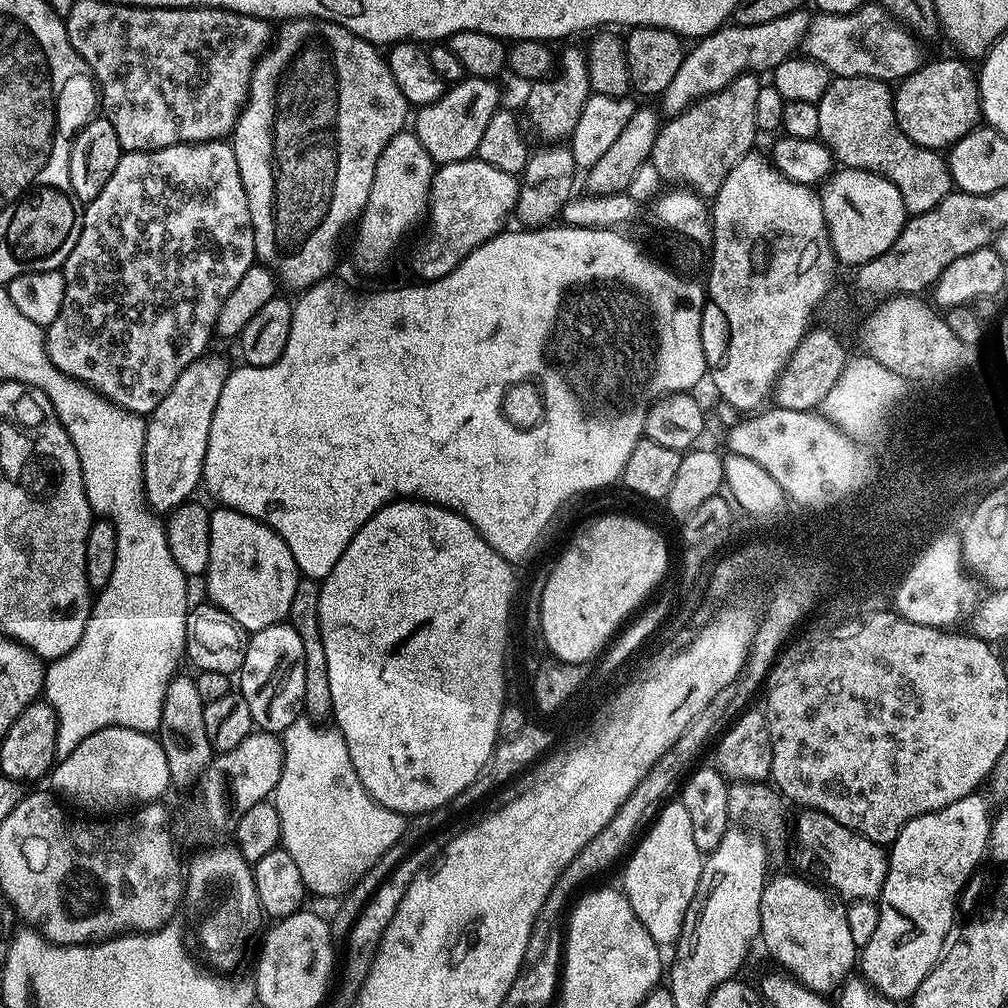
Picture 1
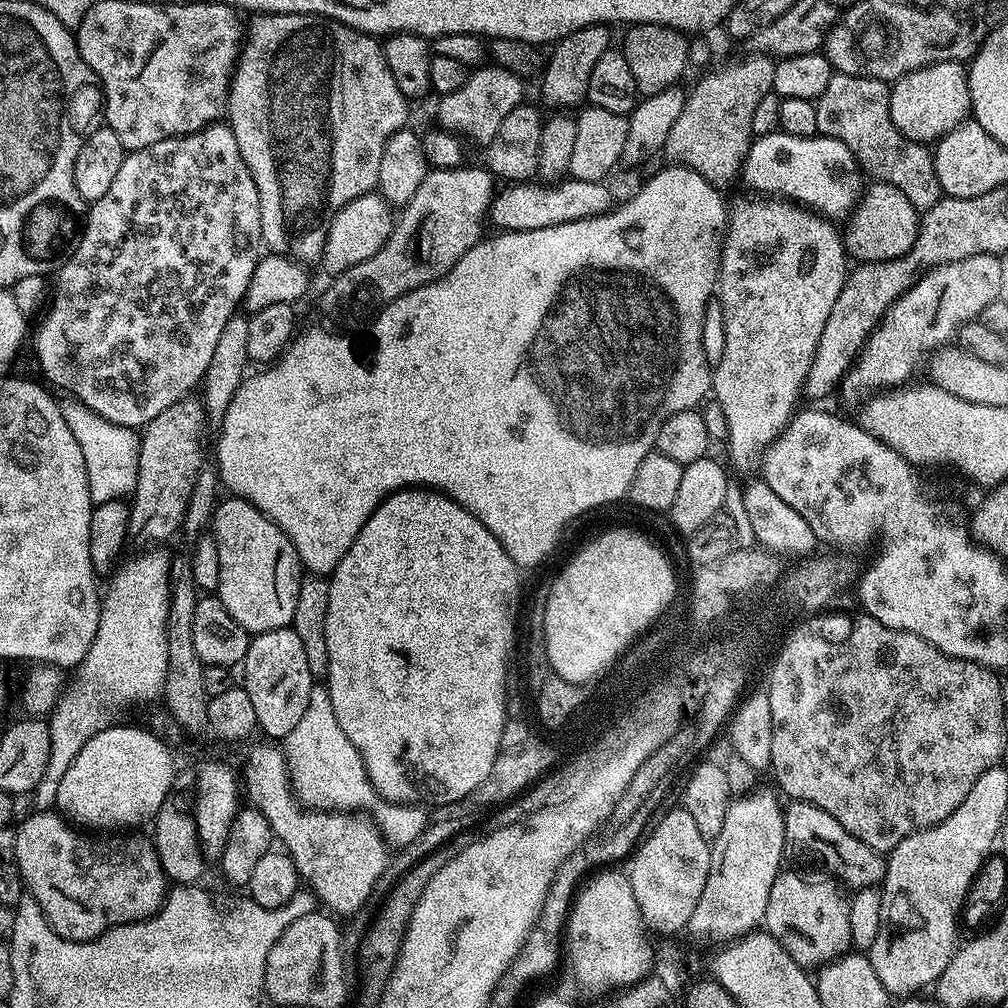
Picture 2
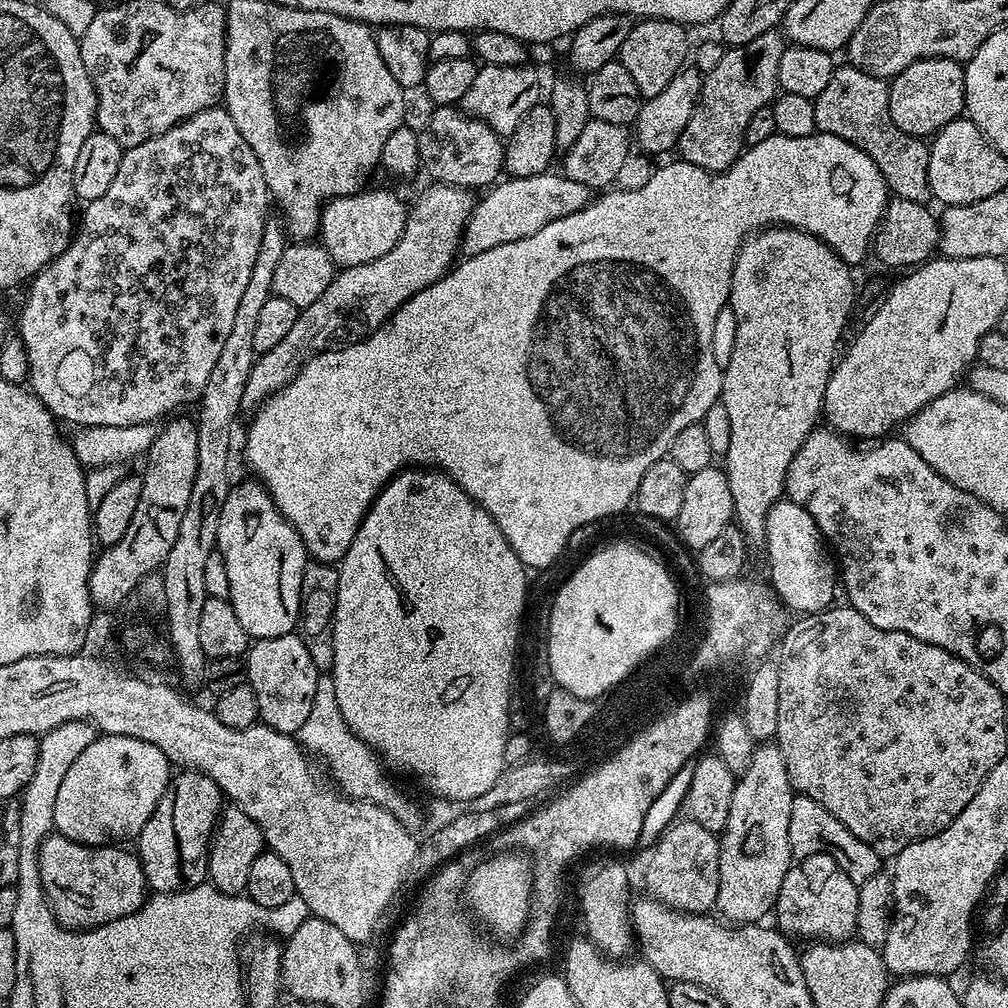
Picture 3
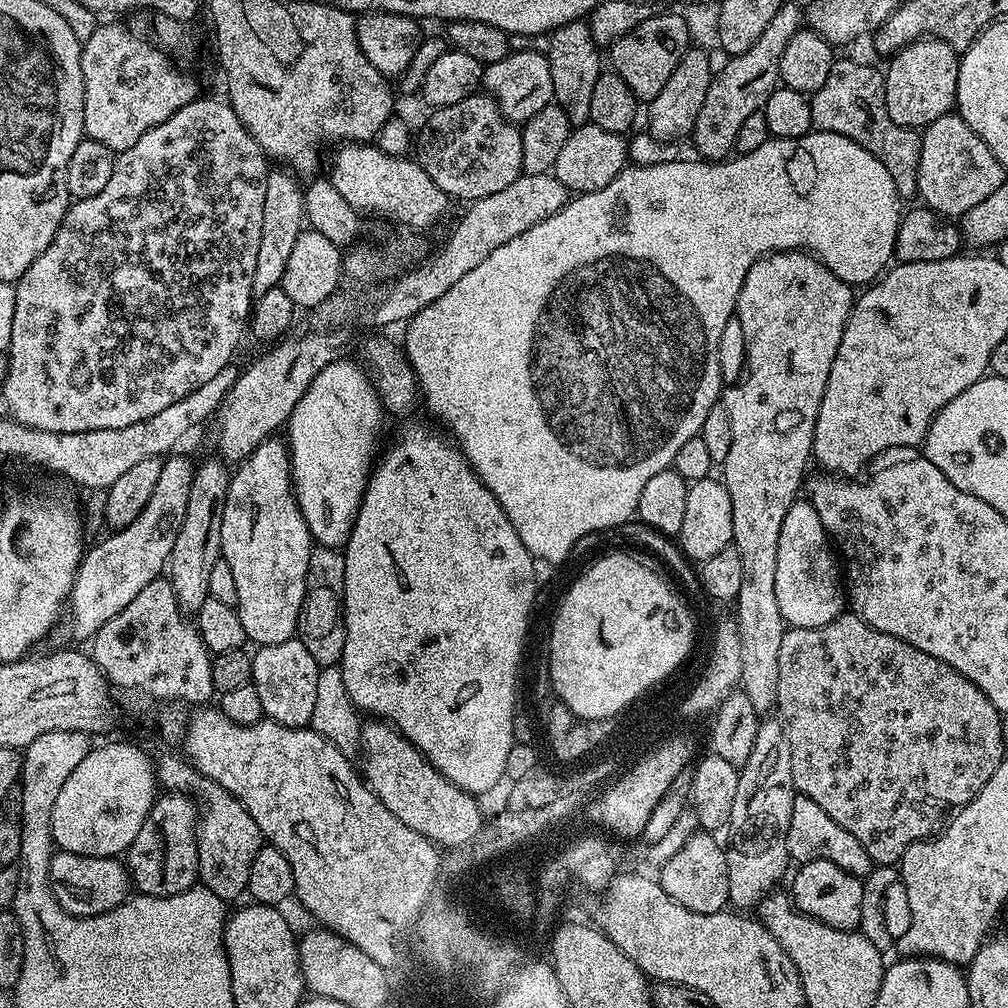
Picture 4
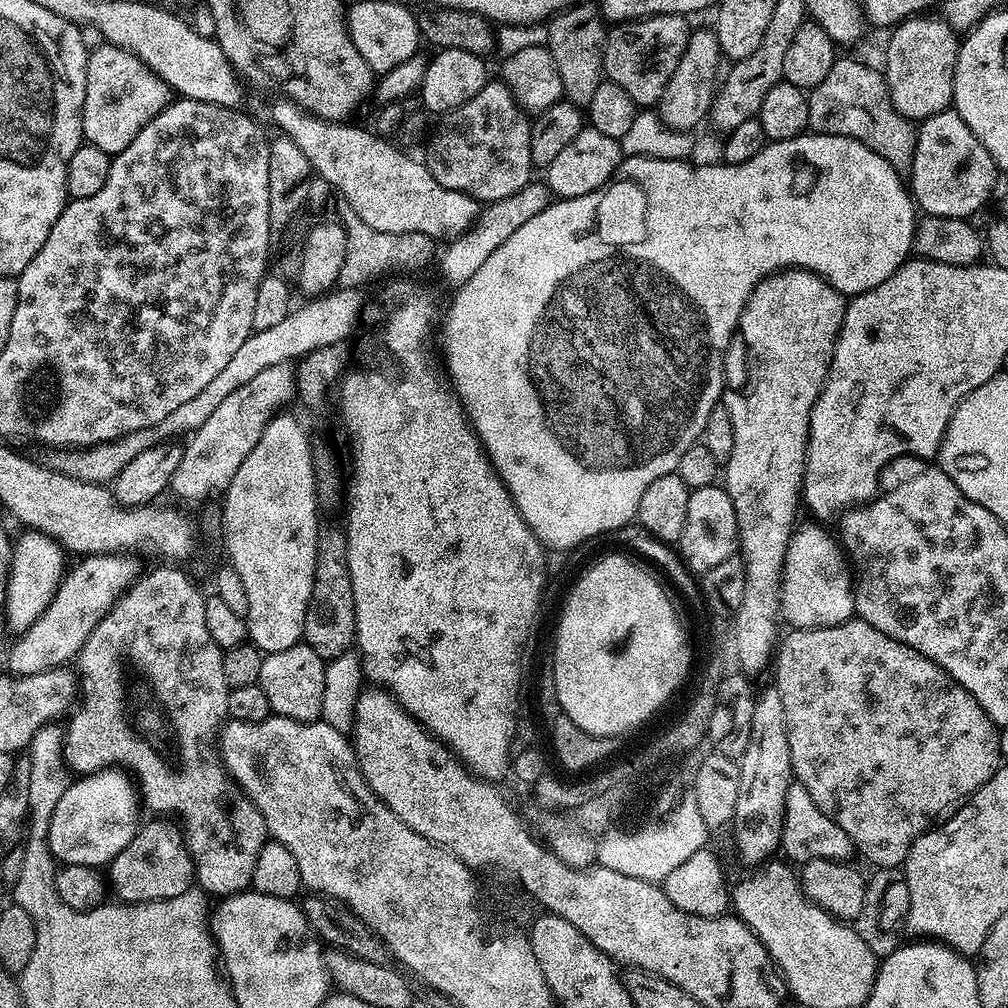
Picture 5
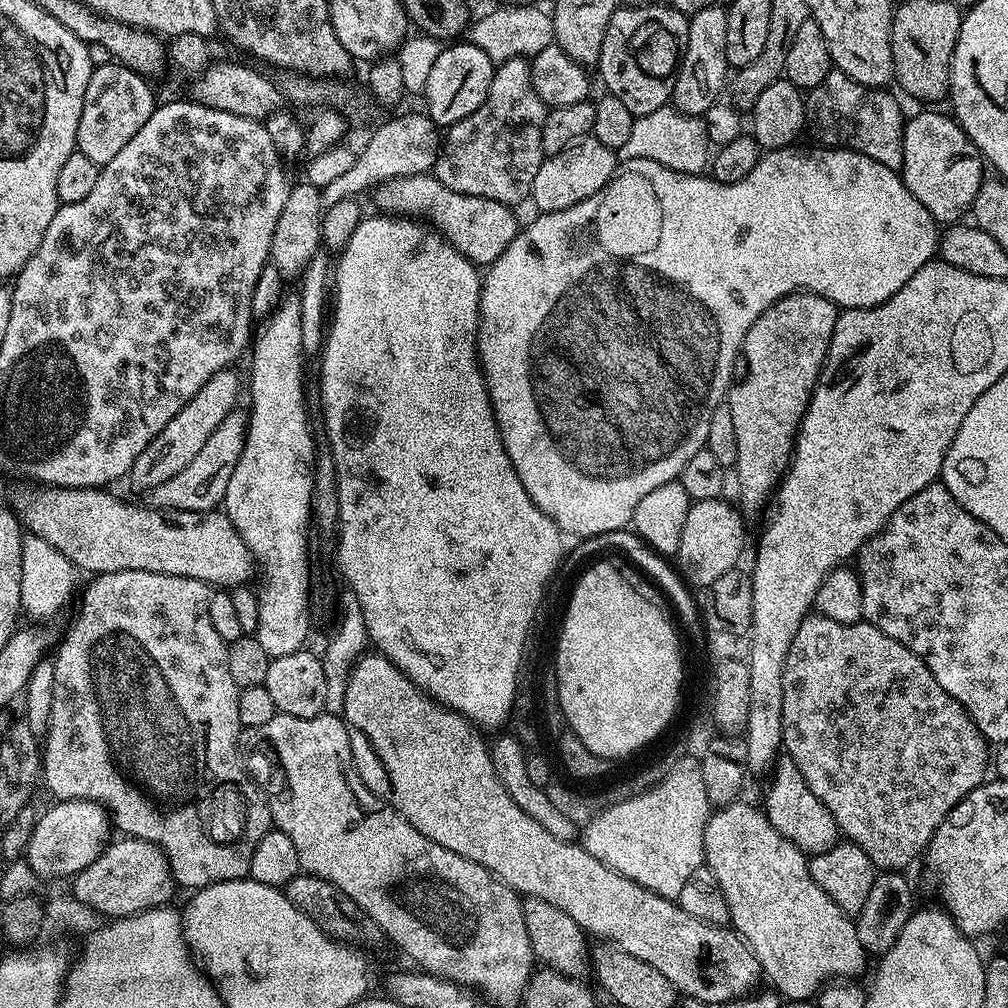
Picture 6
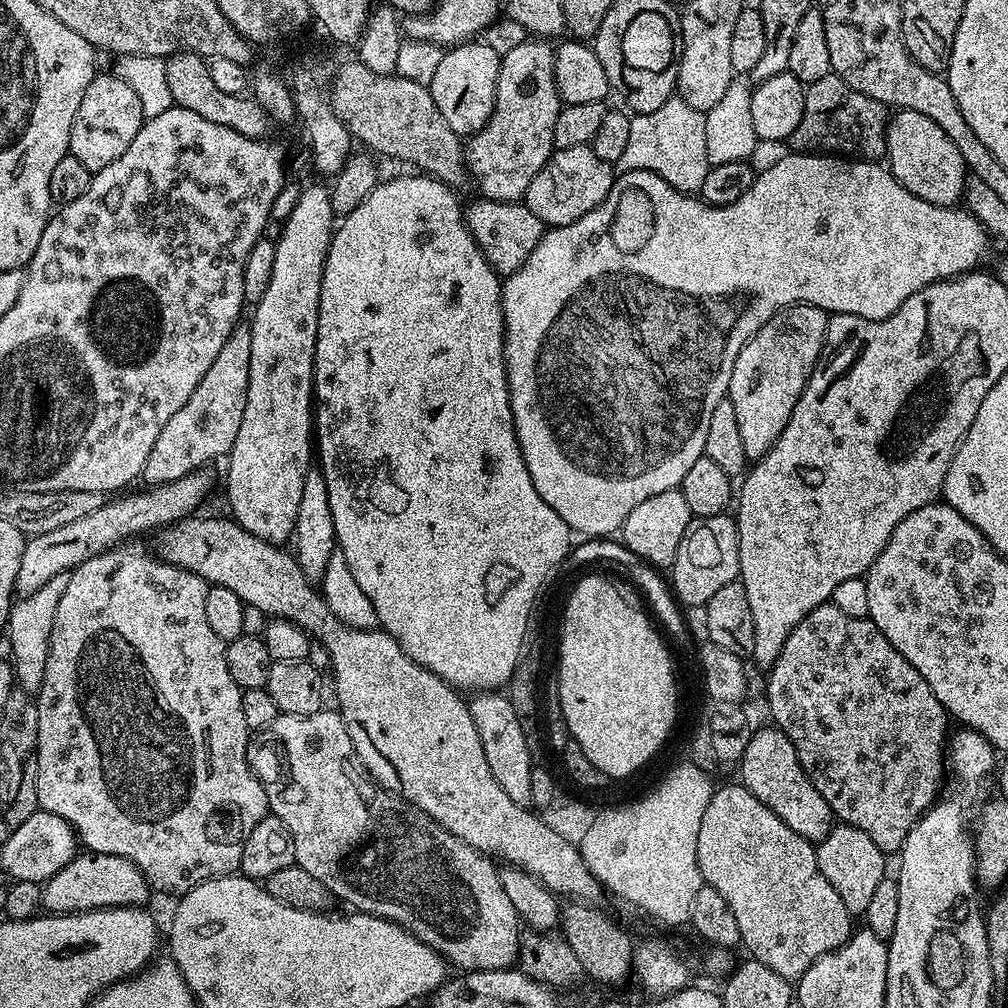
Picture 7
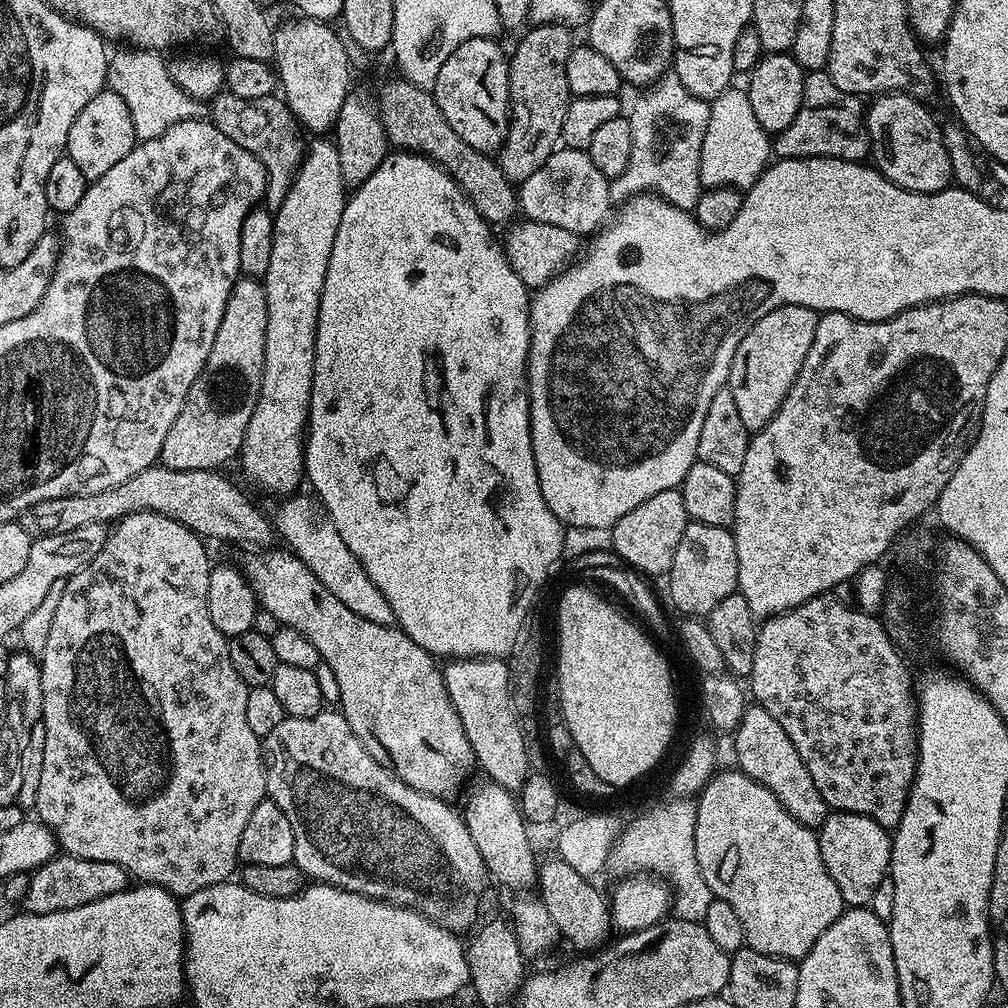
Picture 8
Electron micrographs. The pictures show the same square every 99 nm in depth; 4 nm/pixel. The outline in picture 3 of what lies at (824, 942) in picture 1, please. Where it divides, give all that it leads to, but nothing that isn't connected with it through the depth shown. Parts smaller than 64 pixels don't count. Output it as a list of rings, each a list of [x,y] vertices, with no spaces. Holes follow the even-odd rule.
[[[835,866],[828,868],[799,868],[788,869],[786,878],[782,878],[782,890],[778,890],[778,898],[774,909],[775,927],[789,938],[801,936],[804,942],[848,942],[856,936],[858,922],[859,887],[846,874]]]

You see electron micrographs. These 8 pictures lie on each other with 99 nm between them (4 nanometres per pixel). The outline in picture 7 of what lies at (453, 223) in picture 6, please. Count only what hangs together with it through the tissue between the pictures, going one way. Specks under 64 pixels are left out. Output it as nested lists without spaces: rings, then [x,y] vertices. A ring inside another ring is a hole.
[[[477,199],[466,208],[468,229],[478,247],[484,252],[488,265],[497,276],[507,278],[509,274],[519,270],[522,262],[526,262],[530,250],[538,246],[538,242],[544,237],[546,225],[522,202]]]

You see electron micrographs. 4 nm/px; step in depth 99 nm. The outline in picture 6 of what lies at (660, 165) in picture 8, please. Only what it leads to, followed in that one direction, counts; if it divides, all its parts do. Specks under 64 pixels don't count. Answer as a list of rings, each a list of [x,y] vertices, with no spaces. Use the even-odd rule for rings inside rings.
[[[665,106],[652,114],[637,117],[629,141],[618,148],[616,153],[619,161],[642,157],[664,164],[678,173],[699,175],[710,162],[706,123],[701,117],[684,116],[674,108]]]

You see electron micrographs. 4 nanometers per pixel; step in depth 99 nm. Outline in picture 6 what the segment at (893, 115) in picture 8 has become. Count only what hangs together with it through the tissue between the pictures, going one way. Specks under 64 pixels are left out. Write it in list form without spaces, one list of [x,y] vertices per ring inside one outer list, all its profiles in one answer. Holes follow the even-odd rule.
[[[920,112],[907,117],[902,138],[902,179],[910,194],[914,194],[941,225],[951,226],[965,219],[986,179],[984,168],[986,164],[979,150],[951,115]]]

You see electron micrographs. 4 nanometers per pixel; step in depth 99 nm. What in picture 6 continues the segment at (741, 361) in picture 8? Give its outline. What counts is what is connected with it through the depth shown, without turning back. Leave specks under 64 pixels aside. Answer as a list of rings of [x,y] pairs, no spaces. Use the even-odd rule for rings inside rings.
[[[794,292],[774,302],[746,334],[742,364],[748,369],[744,381],[733,383],[726,397],[734,417],[734,434],[738,434],[734,475],[740,487],[738,504],[745,513],[756,512],[773,499],[789,467],[796,434],[824,368],[837,315],[836,305],[826,298],[813,292]]]

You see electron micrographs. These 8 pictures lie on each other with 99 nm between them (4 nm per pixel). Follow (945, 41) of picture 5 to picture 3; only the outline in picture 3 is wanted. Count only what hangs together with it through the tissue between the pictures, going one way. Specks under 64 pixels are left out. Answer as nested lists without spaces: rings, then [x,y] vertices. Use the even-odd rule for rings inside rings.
[[[945,56],[919,60],[891,77],[888,93],[894,126],[911,136],[931,138],[950,122],[961,119],[965,111],[964,64]]]

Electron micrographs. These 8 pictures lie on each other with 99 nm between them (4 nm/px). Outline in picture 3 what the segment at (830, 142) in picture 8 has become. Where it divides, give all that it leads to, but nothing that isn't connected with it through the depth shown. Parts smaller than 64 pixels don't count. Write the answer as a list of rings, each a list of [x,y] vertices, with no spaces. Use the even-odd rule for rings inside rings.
[[[851,66],[843,67],[833,67],[826,90],[815,98],[816,132],[842,138],[866,153],[874,166],[878,166],[893,197],[928,204],[932,194],[928,177],[929,145],[921,137],[906,134],[894,126],[894,118],[890,118],[889,81],[885,77],[866,74]]]

